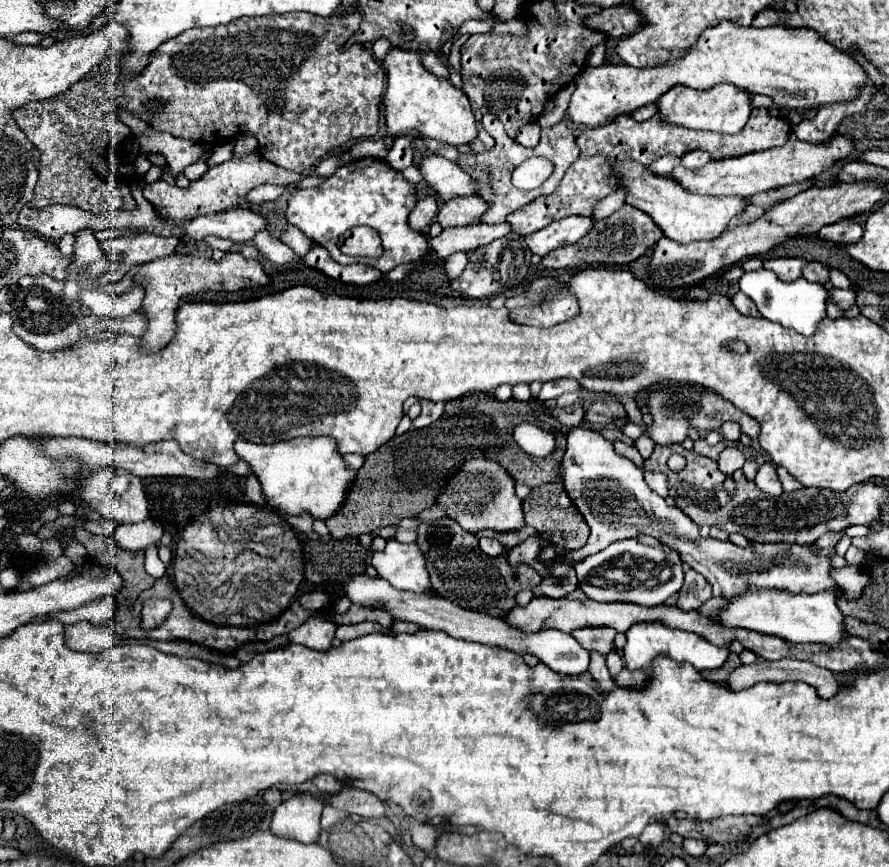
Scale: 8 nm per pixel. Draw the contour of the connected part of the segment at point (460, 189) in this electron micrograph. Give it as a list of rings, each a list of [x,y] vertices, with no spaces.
[[[429,154],[425,160],[421,160],[419,172],[443,202],[457,196],[469,196],[477,190],[473,178],[465,176],[465,172],[455,162],[443,156]]]

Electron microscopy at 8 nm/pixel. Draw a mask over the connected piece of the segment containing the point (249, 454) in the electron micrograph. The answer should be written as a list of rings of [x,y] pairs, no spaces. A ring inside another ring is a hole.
[[[305,436],[275,444],[237,440],[235,452],[249,464],[251,474],[259,480],[265,504],[289,516],[309,514],[315,520],[329,520],[347,502],[347,494],[357,480],[357,470],[347,466],[337,450],[337,440],[329,436]]]

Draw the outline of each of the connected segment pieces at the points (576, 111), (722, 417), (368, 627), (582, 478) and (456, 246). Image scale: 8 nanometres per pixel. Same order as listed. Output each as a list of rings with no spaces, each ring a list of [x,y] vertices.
[[[721,22],[715,28],[709,28],[701,34],[697,44],[687,50],[681,60],[657,66],[657,68],[633,68],[629,64],[603,64],[603,66],[587,66],[577,78],[577,88],[571,94],[567,118],[575,124],[597,128],[613,122],[613,118],[621,114],[631,114],[641,106],[647,106],[651,102],[657,102],[661,94],[671,90],[677,84],[685,84],[689,88],[709,90],[721,82],[729,82],[735,86],[741,86],[753,94],[765,94],[775,100],[777,106],[789,106],[793,110],[807,110],[827,104],[845,104],[855,98],[859,98],[861,86],[865,86],[869,80],[867,72],[847,54],[831,46],[823,40],[815,30],[811,28],[789,28],[789,26],[739,26],[735,22]]]
[[[669,384],[663,388],[655,388],[647,396],[647,408],[653,416],[653,424],[647,428],[641,428],[639,424],[629,424],[623,434],[629,438],[639,438],[641,434],[647,434],[655,444],[665,446],[665,444],[681,444],[689,436],[689,426],[695,428],[697,432],[711,432],[719,430],[723,422],[735,420],[743,428],[745,434],[751,438],[757,438],[757,422],[753,422],[747,414],[743,414],[739,408],[735,408],[731,402],[723,400],[719,394],[709,392],[707,388],[701,386],[681,386],[681,384]]]
[[[361,622],[361,624],[353,624],[353,626],[339,626],[337,628],[337,638],[341,642],[347,642],[347,640],[355,640],[359,636],[365,636],[369,632],[375,632],[375,630],[381,630],[381,626],[375,624],[375,622]]]
[[[577,426],[566,435],[565,456],[559,468],[559,480],[571,500],[581,512],[587,526],[591,528],[589,542],[581,550],[567,552],[569,560],[595,554],[609,544],[637,534],[651,534],[661,544],[675,550],[683,562],[703,574],[713,588],[717,598],[733,598],[745,590],[781,588],[805,594],[817,594],[837,588],[831,578],[833,564],[827,556],[817,556],[811,546],[799,546],[789,542],[751,542],[741,548],[729,540],[717,540],[701,536],[699,526],[677,506],[667,506],[665,498],[655,494],[643,480],[643,472],[625,456],[617,454],[613,442],[607,440],[599,430]]]
[[[477,222],[477,224],[469,224],[461,228],[443,230],[437,238],[429,240],[429,246],[435,250],[439,258],[447,258],[453,252],[471,252],[481,246],[487,246],[493,240],[503,238],[505,234],[509,234],[507,222],[501,222],[497,226],[481,226]]]

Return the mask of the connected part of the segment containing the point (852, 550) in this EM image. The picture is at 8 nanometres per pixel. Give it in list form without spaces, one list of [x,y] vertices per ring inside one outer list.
[[[851,545],[845,554],[848,565],[860,565],[866,557],[865,552]]]

